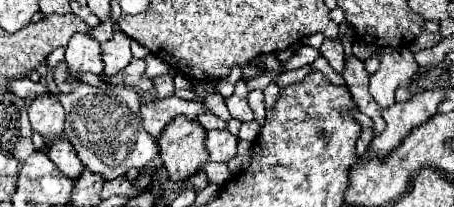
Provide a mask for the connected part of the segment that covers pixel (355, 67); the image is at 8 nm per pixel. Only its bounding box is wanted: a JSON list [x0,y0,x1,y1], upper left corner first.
[343,56,385,134]

